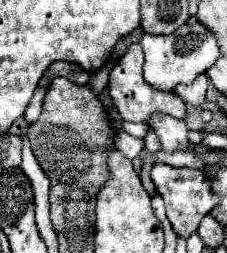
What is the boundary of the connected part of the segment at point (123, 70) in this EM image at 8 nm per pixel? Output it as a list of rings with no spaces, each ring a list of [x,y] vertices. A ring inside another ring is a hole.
[[[139,41],[129,45],[127,51],[123,53],[123,57],[113,67],[113,71],[109,75],[109,95],[115,101],[115,107],[119,109],[121,119],[125,119],[125,121],[147,123],[147,119],[151,119],[157,113],[165,113],[175,119],[187,117],[187,105],[177,93],[157,91],[155,87],[149,87],[149,83],[145,83],[145,79],[143,79],[143,49],[141,49]]]

